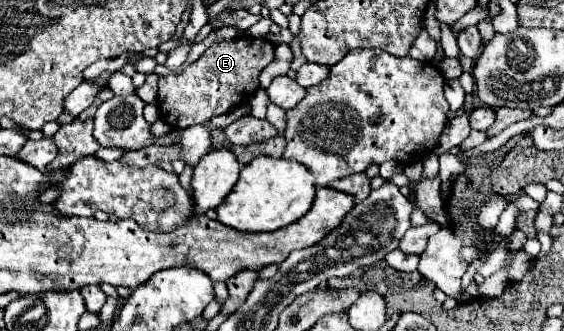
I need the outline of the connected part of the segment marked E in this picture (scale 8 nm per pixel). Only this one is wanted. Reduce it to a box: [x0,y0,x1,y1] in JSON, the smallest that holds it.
[158,35,274,129]

